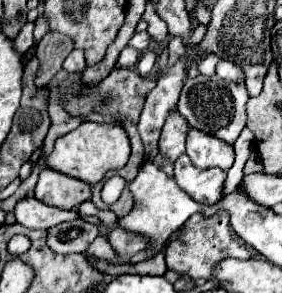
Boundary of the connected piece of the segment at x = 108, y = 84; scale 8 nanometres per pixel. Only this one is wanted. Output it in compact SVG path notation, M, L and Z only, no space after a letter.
M114 67L110 71L110 75L100 81L94 89L82 89L78 85L80 81L80 73L72 75L70 79L66 81L60 81L60 91L62 91L62 107L66 109L66 113L70 115L78 115L78 117L84 117L86 121L98 121L98 123L112 123L112 121L120 121L122 127L126 129L128 137L130 137L130 145L132 145L132 155L130 155L130 161L126 167L114 171L114 173L108 173L108 177L112 175L120 175L124 177L126 181L132 181L140 169L140 165L144 163L144 149L142 149L142 141L138 137L138 115L144 107L144 101L146 101L146 93L154 87L154 81L148 81L144 77L140 77L134 69L124 69L124 67Z

